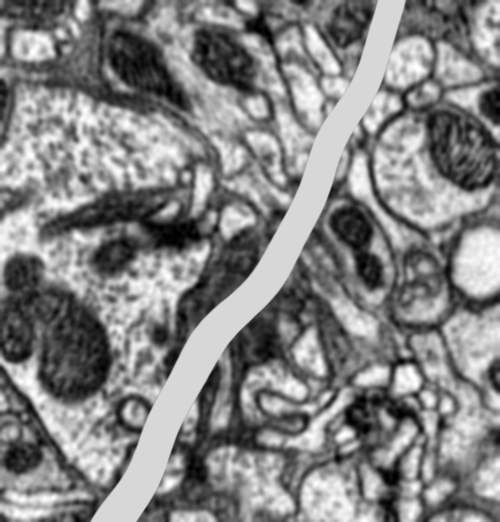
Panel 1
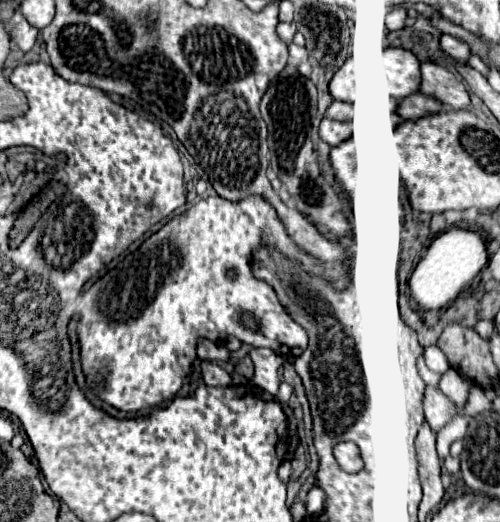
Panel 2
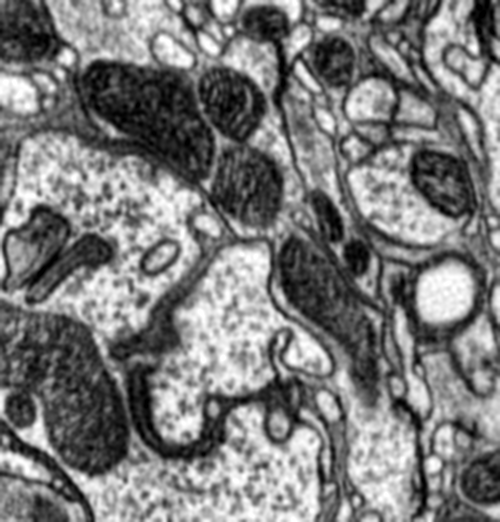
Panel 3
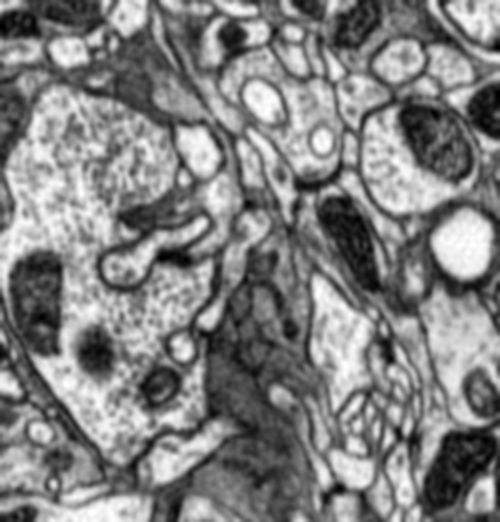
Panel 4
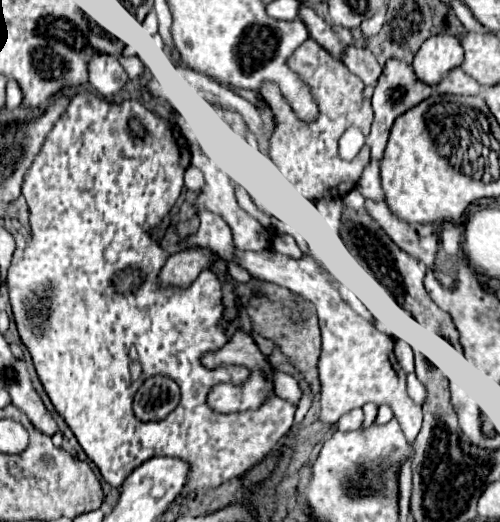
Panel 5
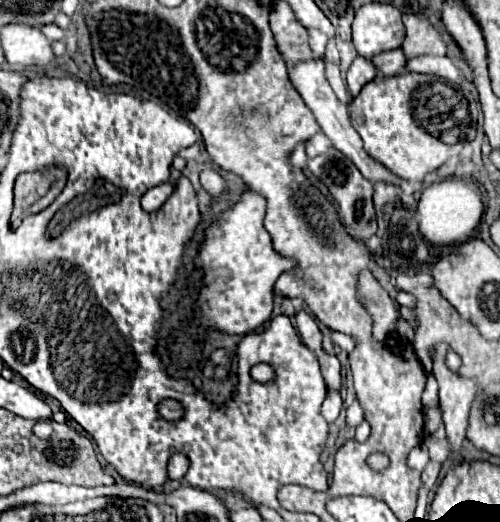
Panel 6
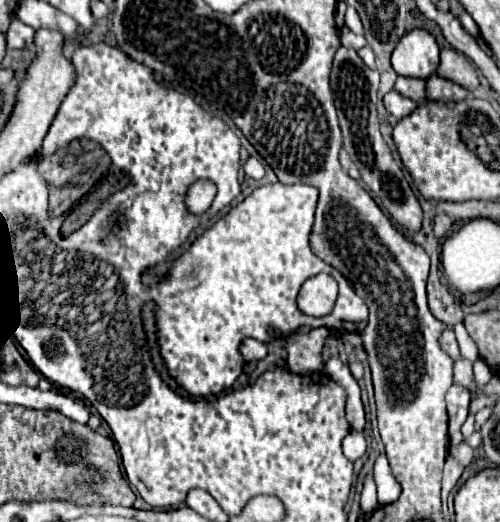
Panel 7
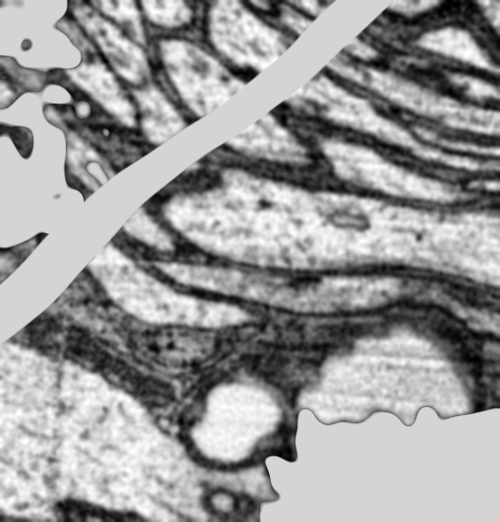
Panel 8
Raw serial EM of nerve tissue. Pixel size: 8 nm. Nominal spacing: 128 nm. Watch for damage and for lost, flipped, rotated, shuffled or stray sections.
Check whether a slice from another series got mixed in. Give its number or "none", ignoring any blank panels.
8

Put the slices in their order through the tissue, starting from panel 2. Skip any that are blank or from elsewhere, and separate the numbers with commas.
2, 7, 3, 6, 1, 4, 5

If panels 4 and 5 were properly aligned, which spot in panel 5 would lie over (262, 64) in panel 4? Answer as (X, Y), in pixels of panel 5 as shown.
(305, 61)

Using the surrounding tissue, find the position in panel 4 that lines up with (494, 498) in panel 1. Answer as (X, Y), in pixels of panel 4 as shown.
(474, 516)

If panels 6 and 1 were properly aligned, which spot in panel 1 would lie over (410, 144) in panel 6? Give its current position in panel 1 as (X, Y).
(433, 190)

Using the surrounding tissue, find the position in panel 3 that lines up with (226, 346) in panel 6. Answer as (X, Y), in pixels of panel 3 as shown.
(224, 406)

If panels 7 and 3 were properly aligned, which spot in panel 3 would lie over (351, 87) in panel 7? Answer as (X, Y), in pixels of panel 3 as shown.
(304, 138)

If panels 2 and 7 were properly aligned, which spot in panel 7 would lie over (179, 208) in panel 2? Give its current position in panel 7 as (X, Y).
(232, 196)

